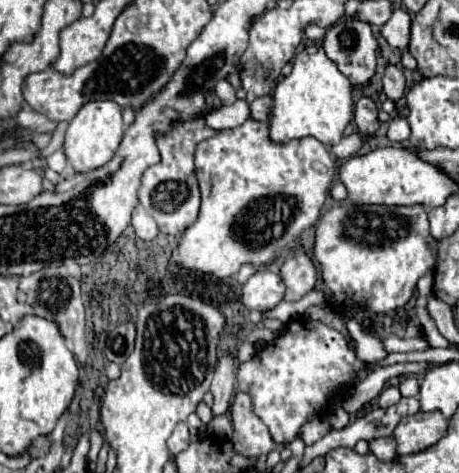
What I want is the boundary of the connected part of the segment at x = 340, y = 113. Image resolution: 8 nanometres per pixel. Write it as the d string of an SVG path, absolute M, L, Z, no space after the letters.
M307 46L293 60L293 70L273 92L269 138L275 144L287 144L305 136L315 136L325 146L335 146L343 138L345 126L353 120L351 82L337 70L321 46Z

